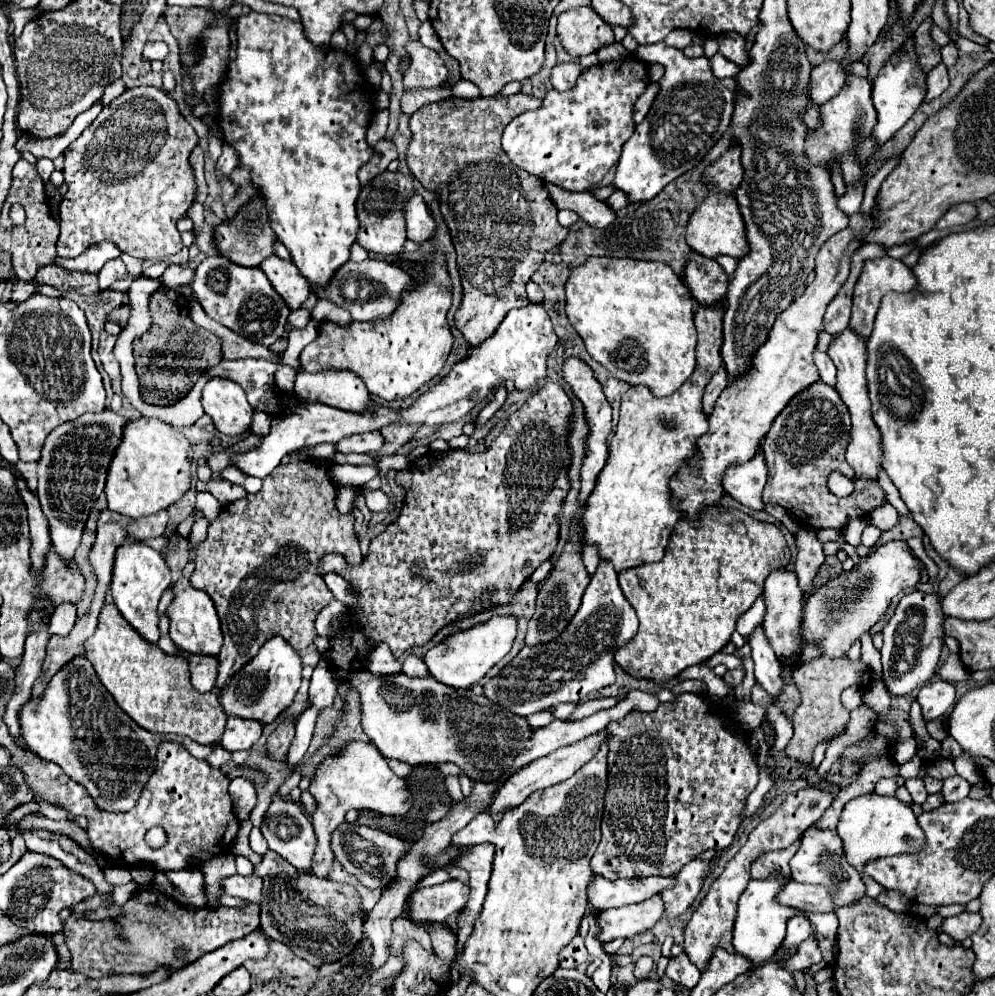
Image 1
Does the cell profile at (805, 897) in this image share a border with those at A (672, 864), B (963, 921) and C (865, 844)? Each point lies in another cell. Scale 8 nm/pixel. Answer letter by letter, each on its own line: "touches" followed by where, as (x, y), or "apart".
A: apart
B: apart
C: apart

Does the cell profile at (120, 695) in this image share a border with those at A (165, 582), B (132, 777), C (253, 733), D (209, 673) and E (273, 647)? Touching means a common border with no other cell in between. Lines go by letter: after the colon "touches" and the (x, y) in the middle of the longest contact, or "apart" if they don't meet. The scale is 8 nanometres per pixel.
A: touches (132, 626)
B: touches (133, 719)
C: touches (224, 729)
D: touches (190, 681)
E: touches (221, 706)

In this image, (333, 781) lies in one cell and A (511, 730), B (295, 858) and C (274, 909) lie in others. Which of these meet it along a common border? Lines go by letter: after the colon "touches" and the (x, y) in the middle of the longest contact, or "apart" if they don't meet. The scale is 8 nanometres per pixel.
A: touches (378, 749)
B: touches (315, 842)
C: touches (317, 875)

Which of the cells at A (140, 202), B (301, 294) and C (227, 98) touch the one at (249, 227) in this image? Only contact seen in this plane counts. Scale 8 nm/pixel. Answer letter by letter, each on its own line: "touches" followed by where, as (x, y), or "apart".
A: apart
B: touches (265, 259)
C: touches (268, 215)

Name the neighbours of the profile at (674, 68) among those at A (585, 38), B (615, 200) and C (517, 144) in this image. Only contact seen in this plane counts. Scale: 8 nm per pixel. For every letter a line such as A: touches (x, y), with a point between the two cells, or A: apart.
A: apart
B: touches (624, 194)
C: touches (624, 143)

